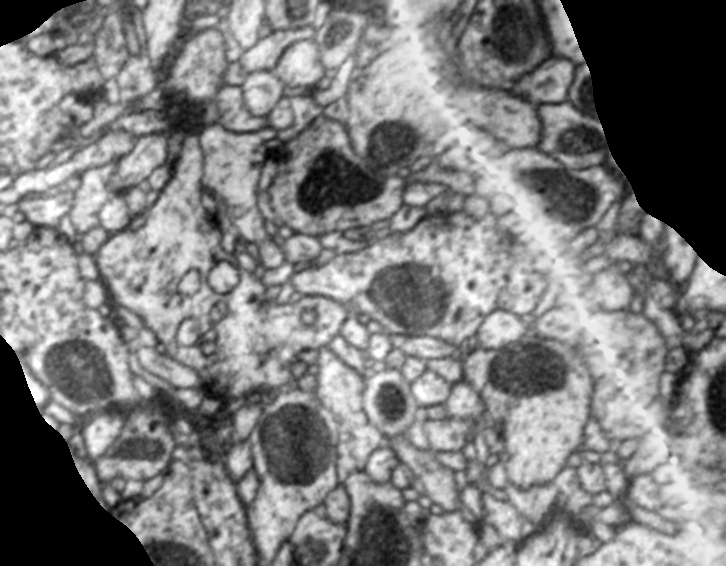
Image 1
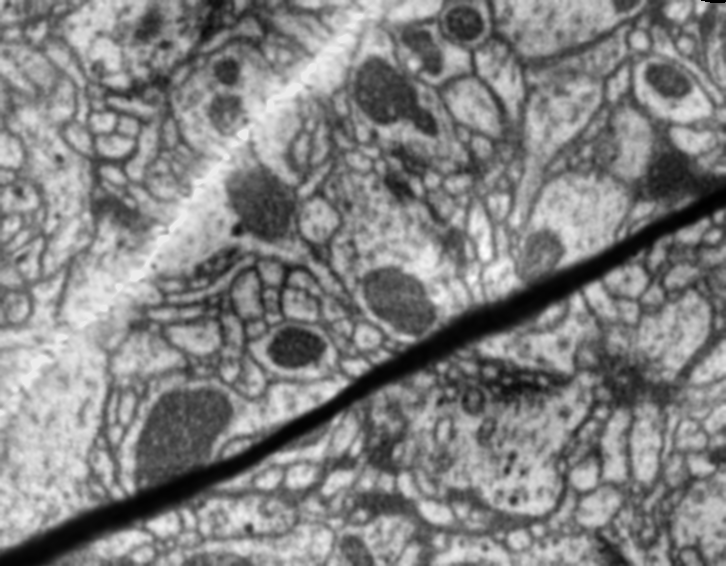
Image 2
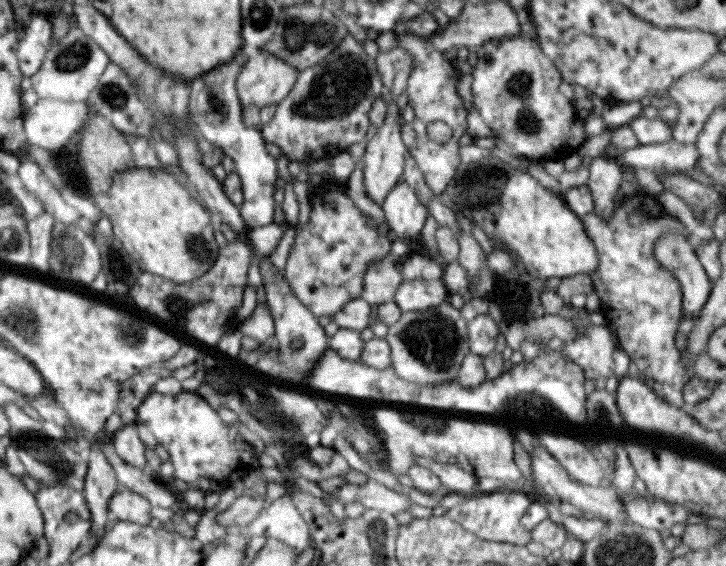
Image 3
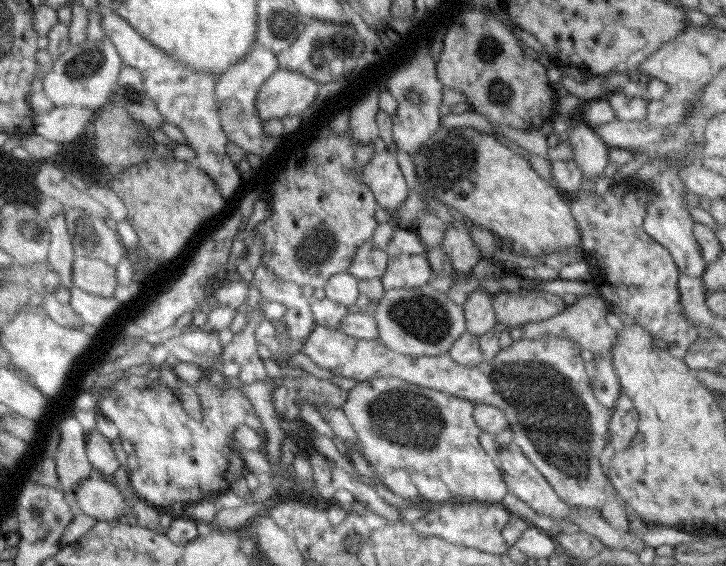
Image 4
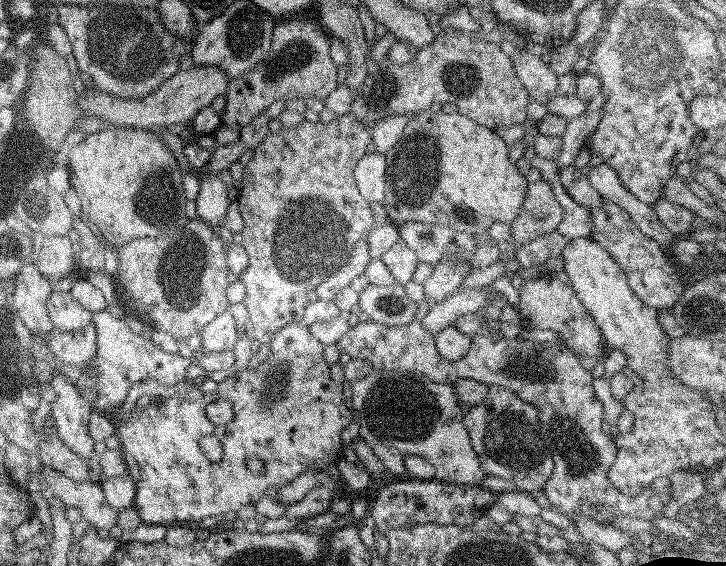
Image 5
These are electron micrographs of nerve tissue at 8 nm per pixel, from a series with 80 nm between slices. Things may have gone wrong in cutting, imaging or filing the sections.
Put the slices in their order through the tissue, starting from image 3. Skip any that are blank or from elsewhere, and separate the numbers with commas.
3, 4, 2, 1, 5

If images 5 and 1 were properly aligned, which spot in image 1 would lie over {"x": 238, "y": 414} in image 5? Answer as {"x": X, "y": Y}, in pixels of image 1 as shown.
{"x": 229, "y": 293}

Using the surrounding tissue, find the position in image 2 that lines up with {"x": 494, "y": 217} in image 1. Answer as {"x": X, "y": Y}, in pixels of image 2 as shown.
{"x": 429, "y": 186}

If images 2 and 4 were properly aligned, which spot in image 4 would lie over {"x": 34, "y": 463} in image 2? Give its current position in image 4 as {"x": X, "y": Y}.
{"x": 689, "y": 423}

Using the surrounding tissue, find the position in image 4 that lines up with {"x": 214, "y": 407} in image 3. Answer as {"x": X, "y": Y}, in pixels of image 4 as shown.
{"x": 184, "y": 406}

